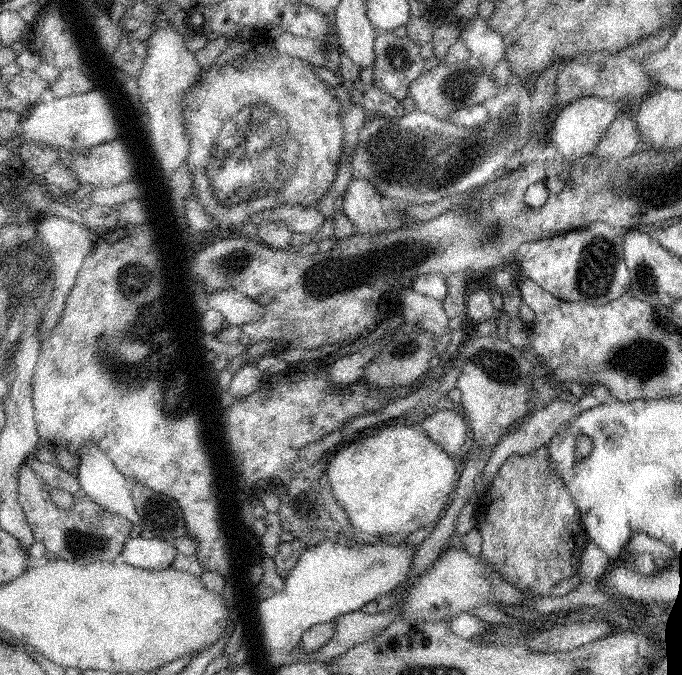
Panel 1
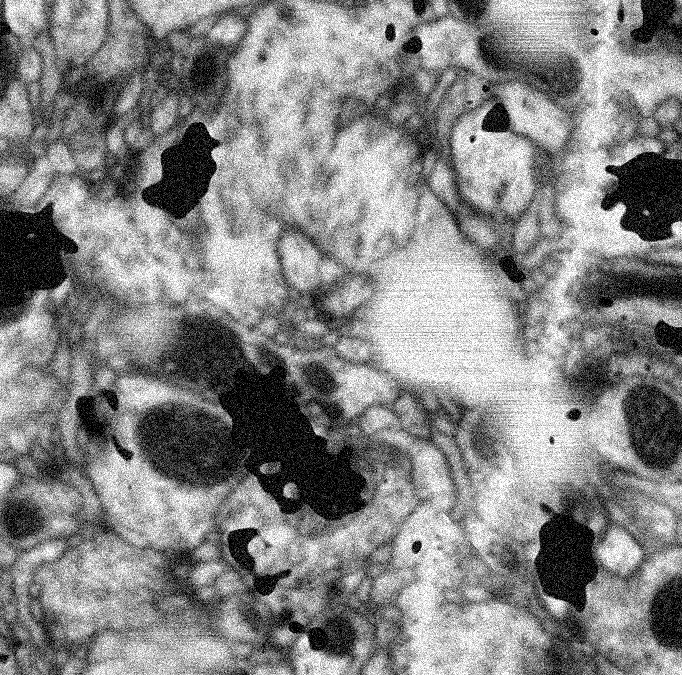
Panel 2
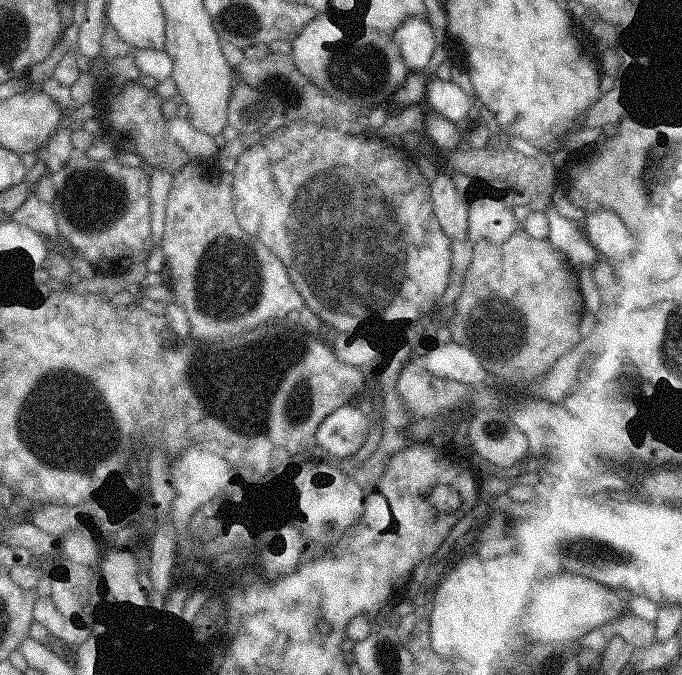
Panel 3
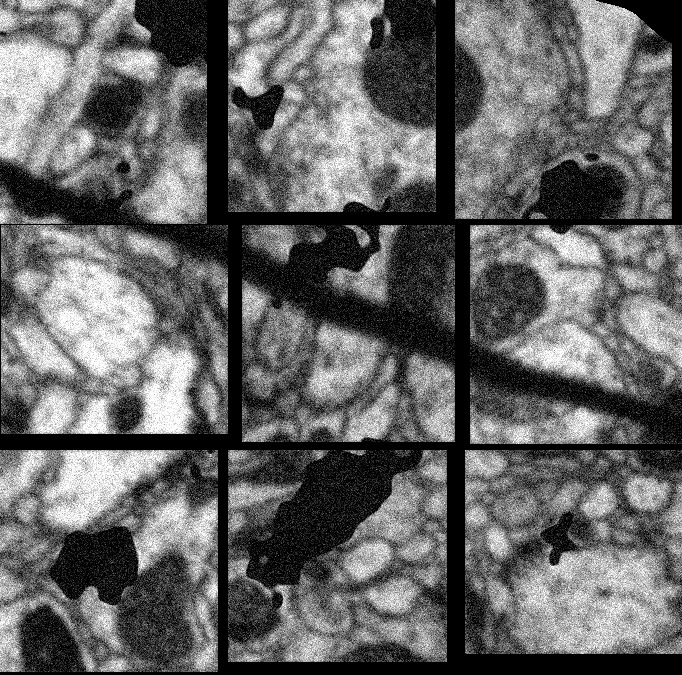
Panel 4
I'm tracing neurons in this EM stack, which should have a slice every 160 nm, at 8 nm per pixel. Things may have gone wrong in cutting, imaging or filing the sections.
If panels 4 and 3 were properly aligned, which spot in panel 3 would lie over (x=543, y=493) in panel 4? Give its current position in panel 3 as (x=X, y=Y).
(x=458, y=160)

